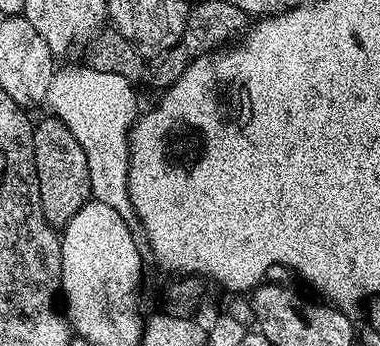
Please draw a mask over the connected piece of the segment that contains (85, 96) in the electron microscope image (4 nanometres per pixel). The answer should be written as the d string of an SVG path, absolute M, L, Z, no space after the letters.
M79 64L70 66L67 70L59 69L55 73L52 84L46 93L45 109L60 119L80 140L80 148L84 148L84 156L88 156L88 176L90 177L90 192L93 201L108 204L108 208L116 208L120 216L128 223L135 221L134 209L130 203L128 192L128 168L130 167L130 132L134 129L136 119L139 117L138 94L135 83L129 82L124 76L116 76L116 72L100 72L90 66Z

